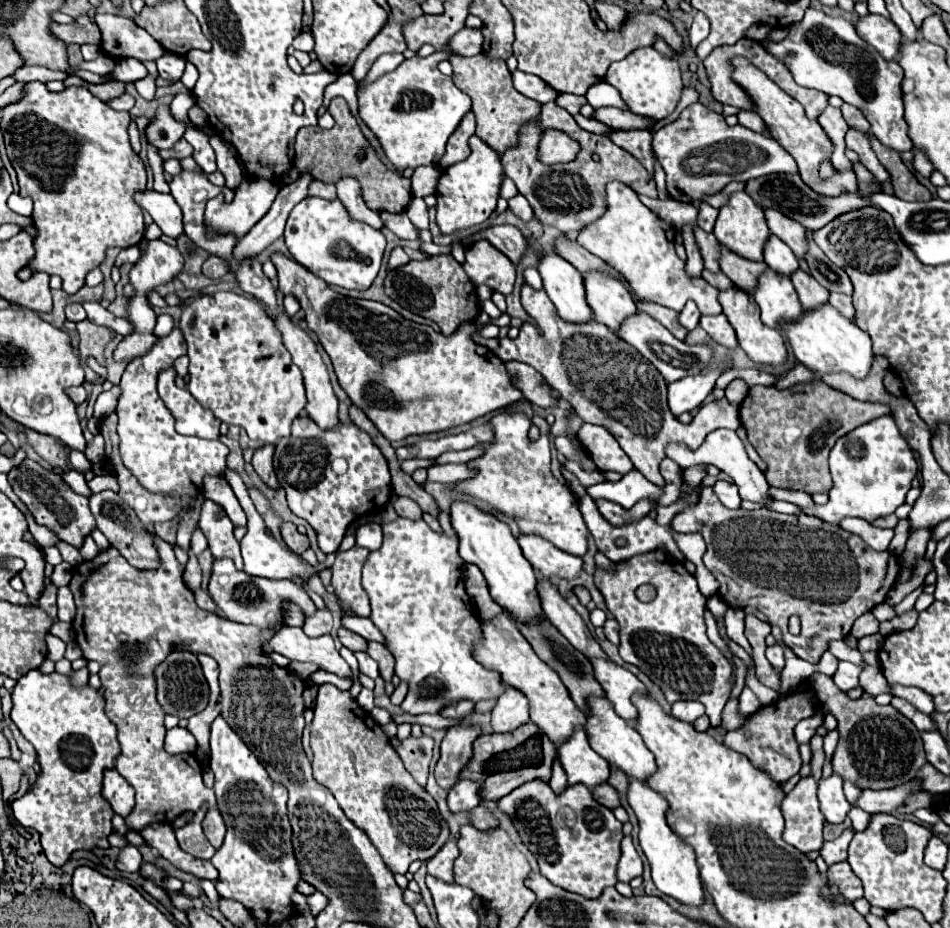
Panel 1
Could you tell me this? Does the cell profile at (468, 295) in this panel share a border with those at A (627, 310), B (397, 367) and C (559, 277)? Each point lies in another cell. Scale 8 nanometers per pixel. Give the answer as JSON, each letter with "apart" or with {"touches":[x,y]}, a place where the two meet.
{"A":"apart","B":{"touches":[456,329]},"C":"apart"}

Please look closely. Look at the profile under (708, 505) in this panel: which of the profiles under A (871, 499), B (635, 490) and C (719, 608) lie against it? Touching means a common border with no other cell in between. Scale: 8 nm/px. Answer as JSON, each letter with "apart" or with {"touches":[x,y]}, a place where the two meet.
{"A":{"touches":[821,519]},"B":"apart","C":{"touches":[722,599]}}

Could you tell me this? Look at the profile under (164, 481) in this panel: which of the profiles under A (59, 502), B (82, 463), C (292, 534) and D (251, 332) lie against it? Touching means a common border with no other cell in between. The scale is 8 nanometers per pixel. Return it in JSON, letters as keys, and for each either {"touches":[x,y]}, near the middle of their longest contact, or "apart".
{"A":"apart","B":"apart","C":"apart","D":{"touches":[184,338]}}

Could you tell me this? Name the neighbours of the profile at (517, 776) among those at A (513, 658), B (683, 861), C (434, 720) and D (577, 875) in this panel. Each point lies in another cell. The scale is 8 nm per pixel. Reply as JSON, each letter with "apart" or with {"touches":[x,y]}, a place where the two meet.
{"A":{"touches":[544,732]},"B":"apart","C":"apart","D":{"touches":[521,784]}}

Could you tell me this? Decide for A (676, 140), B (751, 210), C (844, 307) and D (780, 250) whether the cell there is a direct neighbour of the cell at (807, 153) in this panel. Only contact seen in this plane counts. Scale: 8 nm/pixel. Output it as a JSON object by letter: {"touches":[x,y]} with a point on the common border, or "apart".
{"A":{"touches":[785,150]},"B":"apart","C":"apart","D":"apart"}

